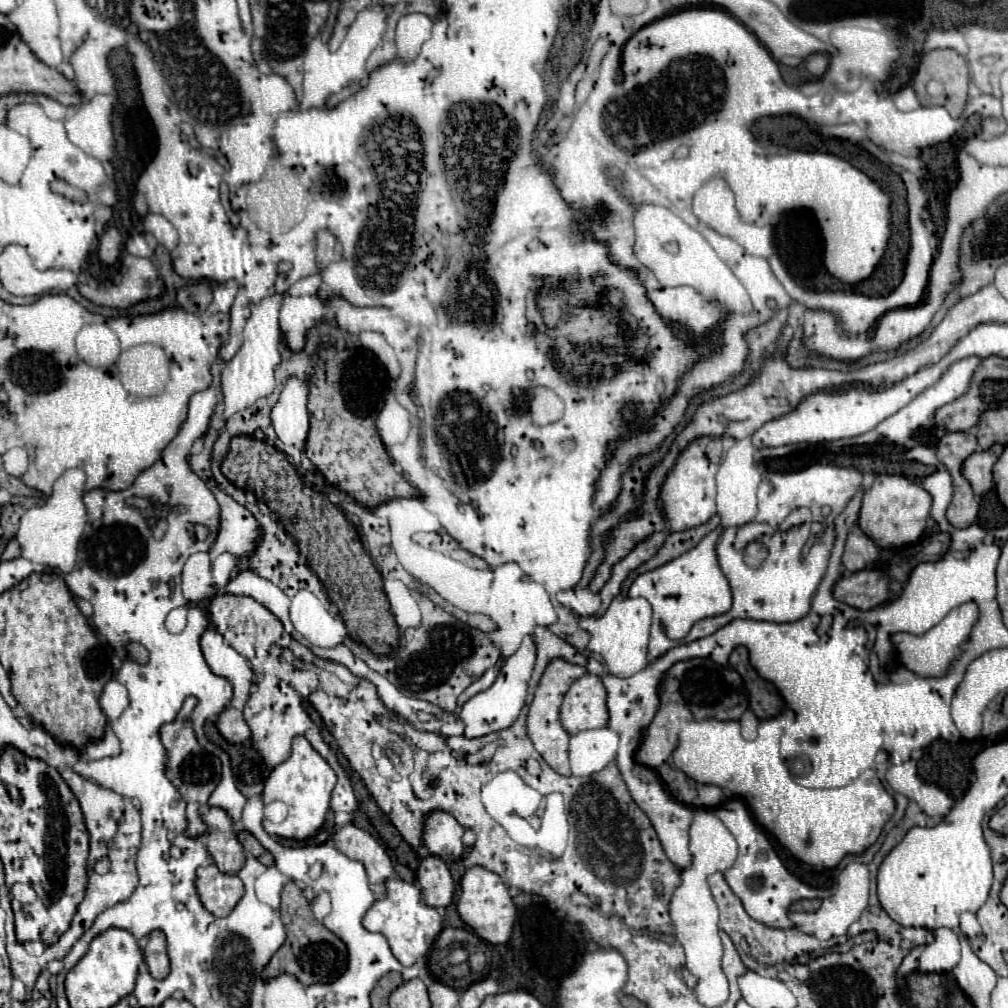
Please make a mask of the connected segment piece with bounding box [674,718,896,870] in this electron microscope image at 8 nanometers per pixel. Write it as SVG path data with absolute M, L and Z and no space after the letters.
M778 718L762 720L754 740L744 740L740 722L734 720L690 722L680 732L674 766L700 784L720 786L742 798L756 822L772 832L800 862L816 870L836 868L846 854L862 854L878 840L884 824L894 814L896 802L874 770L864 772L856 782L842 788L812 790L796 784L778 754L782 732L784 724Z

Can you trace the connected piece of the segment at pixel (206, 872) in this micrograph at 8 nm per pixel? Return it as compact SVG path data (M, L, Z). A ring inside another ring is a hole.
M216 864L198 868L196 888L202 904L214 916L228 916L244 896L242 880L236 874L220 872Z

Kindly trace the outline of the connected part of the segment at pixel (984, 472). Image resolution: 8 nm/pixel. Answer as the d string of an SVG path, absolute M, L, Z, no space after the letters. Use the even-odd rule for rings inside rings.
M984 450L984 452L974 452L964 462L962 472L978 496L986 494L992 488L992 466L996 460L998 460L998 456L994 452Z

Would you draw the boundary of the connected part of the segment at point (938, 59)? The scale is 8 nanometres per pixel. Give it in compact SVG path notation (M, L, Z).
M932 50L924 54L918 72L914 76L914 90L922 106L944 106L950 112L950 116L954 118L962 116L966 96L968 96L968 82L970 82L966 64L968 64L966 58L954 50Z

